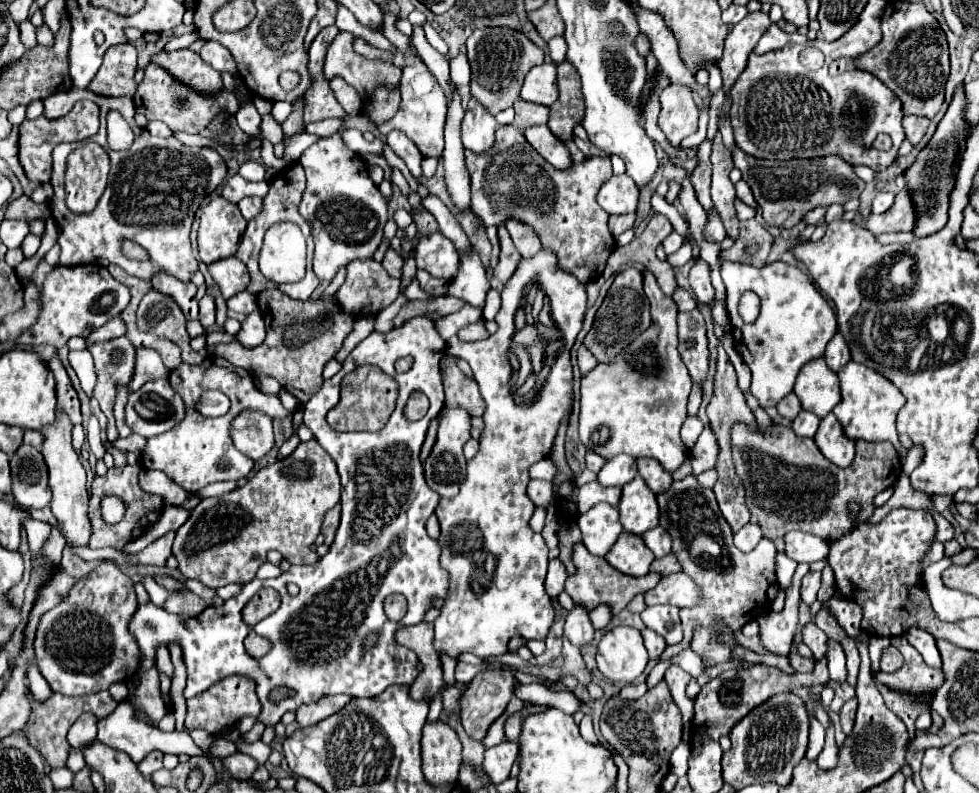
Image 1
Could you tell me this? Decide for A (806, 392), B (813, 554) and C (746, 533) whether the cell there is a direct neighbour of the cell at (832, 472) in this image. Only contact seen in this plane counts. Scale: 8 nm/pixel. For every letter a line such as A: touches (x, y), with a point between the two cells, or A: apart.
A: apart
B: touches (803, 531)
C: touches (761, 529)

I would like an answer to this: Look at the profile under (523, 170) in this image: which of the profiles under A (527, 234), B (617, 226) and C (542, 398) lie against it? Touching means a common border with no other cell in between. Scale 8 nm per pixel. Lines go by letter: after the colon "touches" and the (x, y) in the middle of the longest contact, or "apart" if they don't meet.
A: touches (530, 227)
B: touches (608, 227)
C: touches (561, 267)

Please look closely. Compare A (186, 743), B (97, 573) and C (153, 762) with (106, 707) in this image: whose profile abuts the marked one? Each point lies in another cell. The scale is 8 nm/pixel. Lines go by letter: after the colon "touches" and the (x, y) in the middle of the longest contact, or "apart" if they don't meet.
A: touches (111, 713)
B: touches (79, 695)
C: apart

